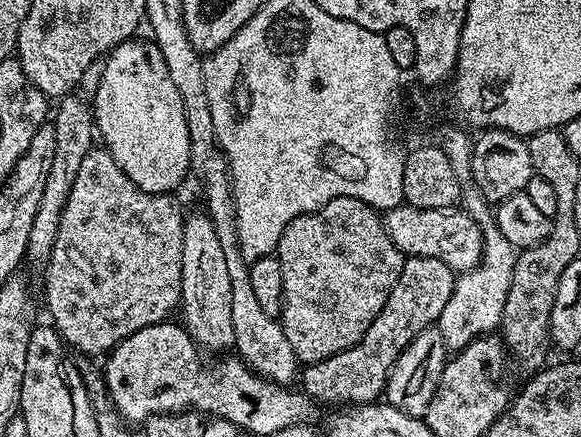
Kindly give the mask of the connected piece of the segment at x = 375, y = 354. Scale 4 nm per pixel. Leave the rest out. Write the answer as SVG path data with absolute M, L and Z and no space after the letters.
M420 256L406 257L397 286L389 290L389 298L385 306L381 306L381 314L373 318L373 326L365 330L361 342L349 346L349 350L341 350L341 354L333 354L333 358L306 365L301 372L302 391L319 404L354 406L376 403L384 395L389 374L405 346L409 346L417 334L432 327L441 310L445 310L445 302L449 302L449 294L453 294L455 278L456 273L445 266L445 262Z

